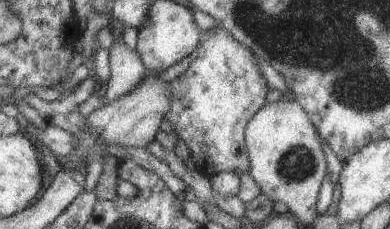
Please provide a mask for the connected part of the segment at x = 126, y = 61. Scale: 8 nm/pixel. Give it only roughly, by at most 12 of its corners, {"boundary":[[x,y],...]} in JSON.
{"boundary":[[117,39],[109,50],[111,77],[112,102],[146,77],[136,50]]}

